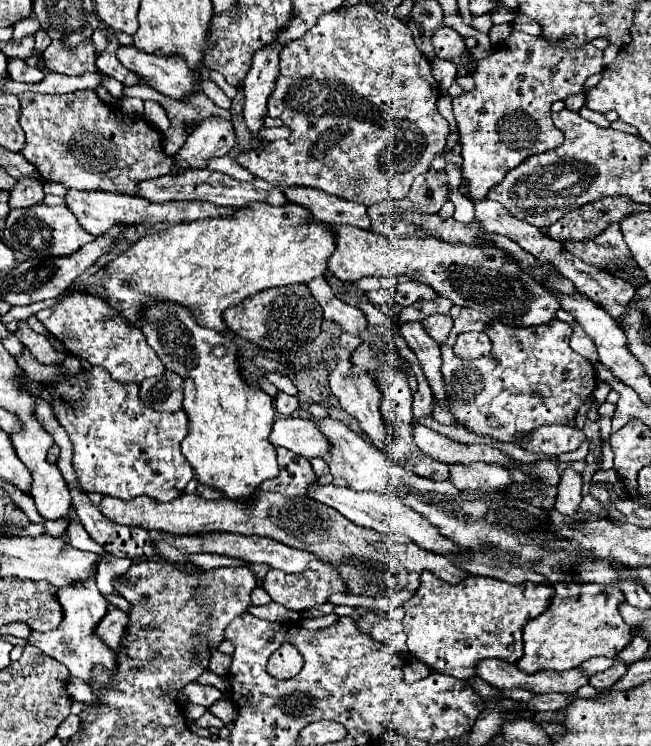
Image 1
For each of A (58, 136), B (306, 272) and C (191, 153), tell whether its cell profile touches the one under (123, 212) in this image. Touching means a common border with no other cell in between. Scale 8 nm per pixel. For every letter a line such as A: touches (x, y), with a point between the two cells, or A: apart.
A: touches (101, 190)
B: touches (198, 218)
C: apart

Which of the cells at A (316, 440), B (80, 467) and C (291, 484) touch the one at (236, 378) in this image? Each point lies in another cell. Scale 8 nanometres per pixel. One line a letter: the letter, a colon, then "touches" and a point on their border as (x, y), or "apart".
A: touches (269, 433)
B: touches (182, 440)
C: touches (278, 470)

